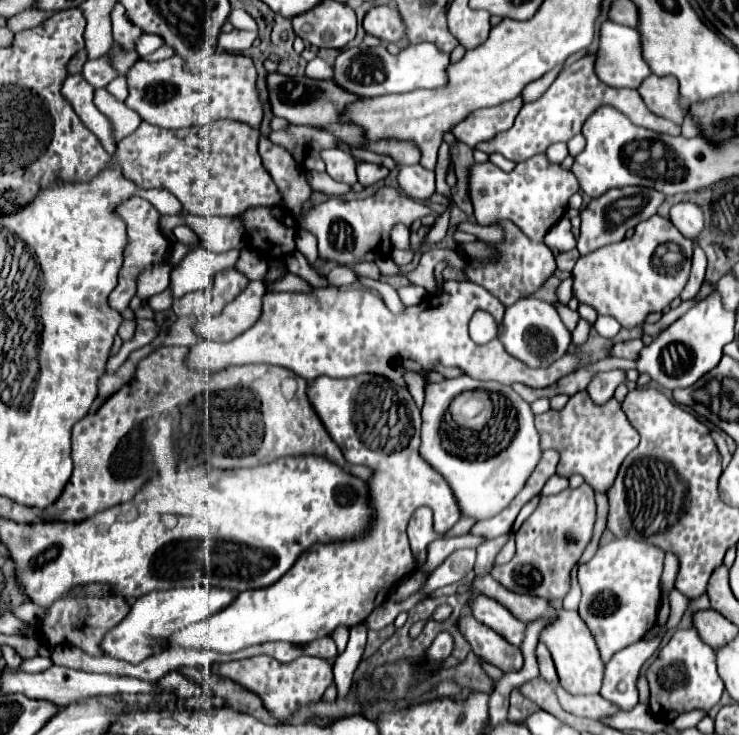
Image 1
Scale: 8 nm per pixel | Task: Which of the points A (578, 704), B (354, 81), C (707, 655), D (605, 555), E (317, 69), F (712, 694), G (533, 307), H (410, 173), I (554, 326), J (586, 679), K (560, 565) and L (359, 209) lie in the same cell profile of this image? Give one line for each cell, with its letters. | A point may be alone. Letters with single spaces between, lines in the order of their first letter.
A
B
C F
D
E
G I
H
J
K
L

